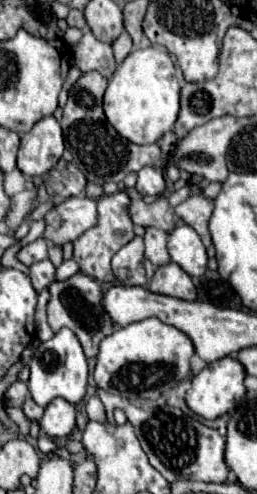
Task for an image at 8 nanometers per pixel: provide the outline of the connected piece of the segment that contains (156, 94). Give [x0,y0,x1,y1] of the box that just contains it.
[103,32,187,145]

